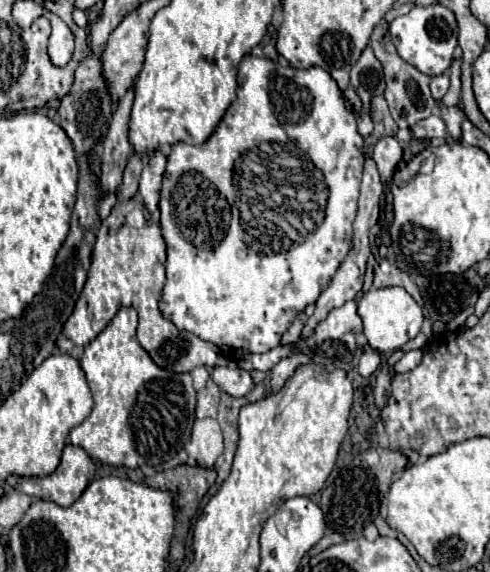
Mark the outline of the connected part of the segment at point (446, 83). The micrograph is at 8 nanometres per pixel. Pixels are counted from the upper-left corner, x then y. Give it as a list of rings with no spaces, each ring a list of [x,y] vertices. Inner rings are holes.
[[[448,71],[430,79],[430,91],[432,91],[432,97],[434,97],[436,101],[440,101],[440,99],[446,95],[448,87],[450,87],[450,77],[448,77]]]

